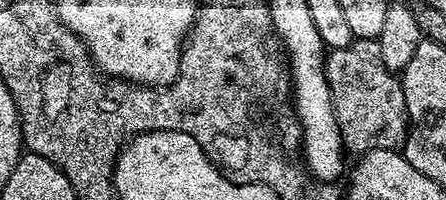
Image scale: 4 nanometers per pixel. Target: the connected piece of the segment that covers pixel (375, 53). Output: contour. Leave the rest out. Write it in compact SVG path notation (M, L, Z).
M359 38L347 48L329 50L325 60L325 75L331 92L333 111L341 129L341 139L350 155L360 156L373 150L400 151L404 147L405 137L409 135L407 100L403 100L400 77L389 70L387 64L383 64L383 52L374 39Z

